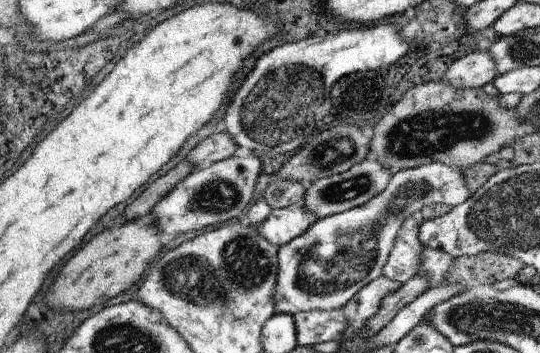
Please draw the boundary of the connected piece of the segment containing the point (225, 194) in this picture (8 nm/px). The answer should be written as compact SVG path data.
M249 154L231 156L208 168L195 170L155 204L150 216L156 220L161 233L179 235L238 219L251 203L262 164L262 158Z

